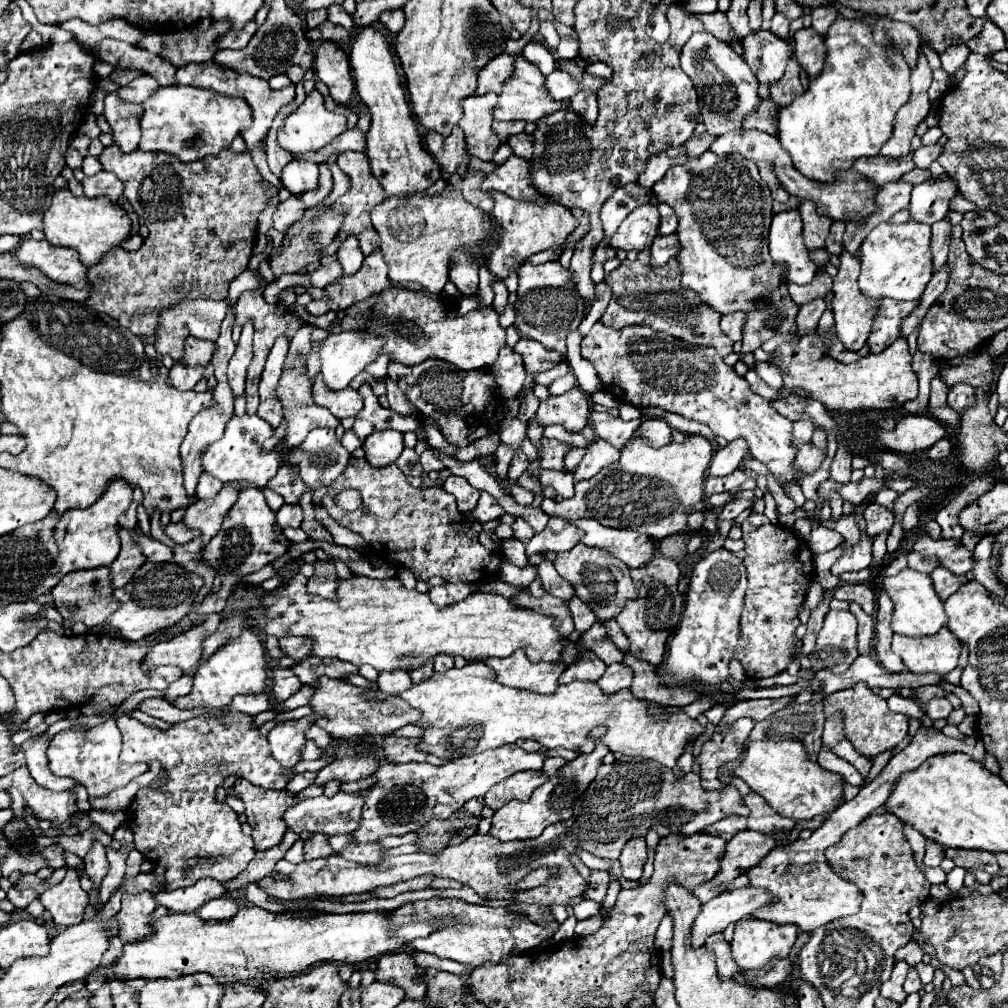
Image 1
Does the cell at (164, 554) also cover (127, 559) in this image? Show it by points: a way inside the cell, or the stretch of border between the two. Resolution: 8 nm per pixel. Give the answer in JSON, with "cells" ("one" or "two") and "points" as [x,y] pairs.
{"cells":"two","points":[[132,530],[135,541],[137,542],[139,549],[142,549],[143,555],[146,555],[147,561]]}

